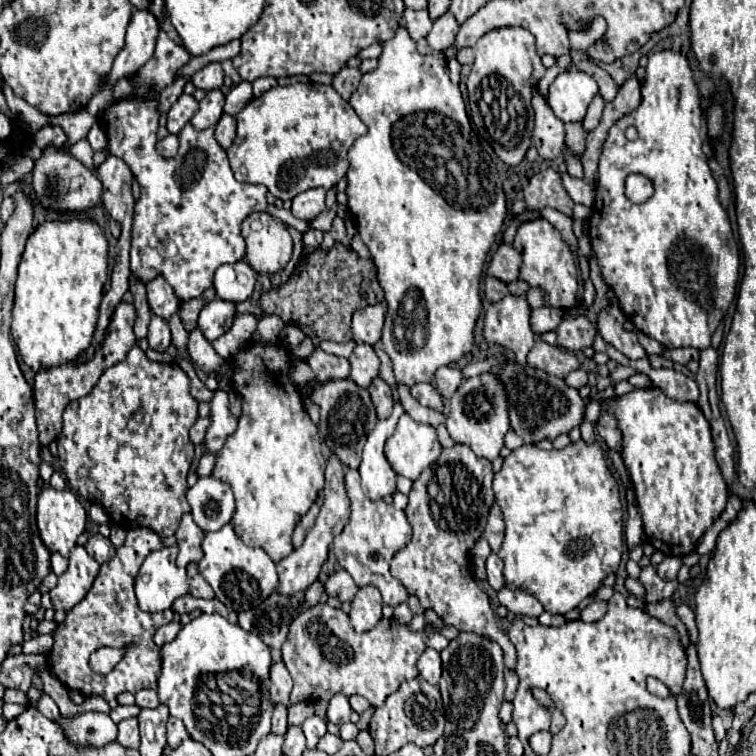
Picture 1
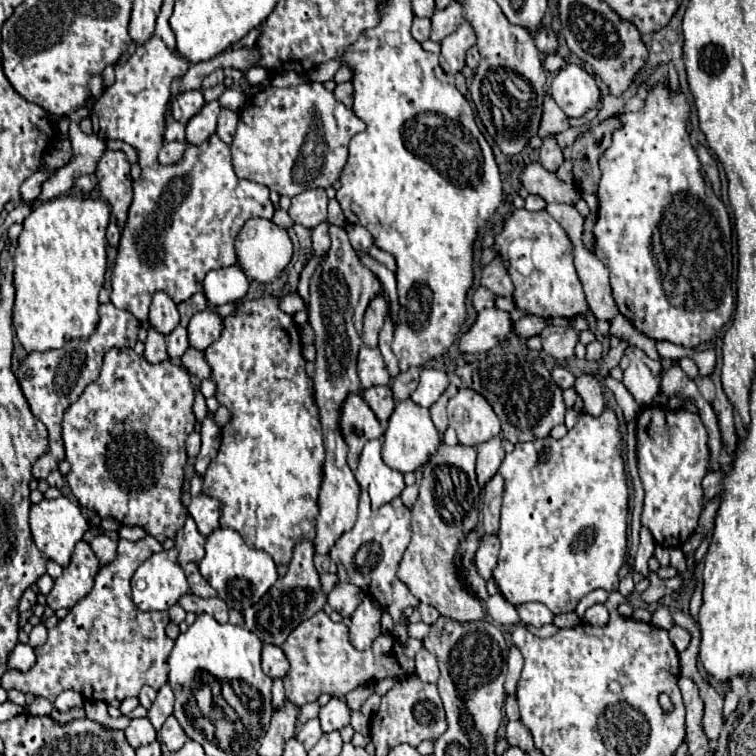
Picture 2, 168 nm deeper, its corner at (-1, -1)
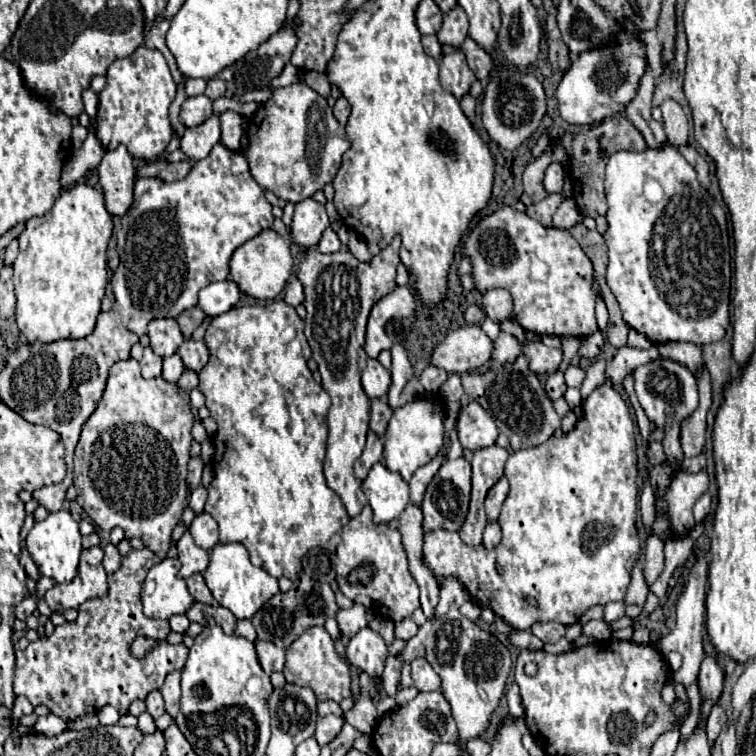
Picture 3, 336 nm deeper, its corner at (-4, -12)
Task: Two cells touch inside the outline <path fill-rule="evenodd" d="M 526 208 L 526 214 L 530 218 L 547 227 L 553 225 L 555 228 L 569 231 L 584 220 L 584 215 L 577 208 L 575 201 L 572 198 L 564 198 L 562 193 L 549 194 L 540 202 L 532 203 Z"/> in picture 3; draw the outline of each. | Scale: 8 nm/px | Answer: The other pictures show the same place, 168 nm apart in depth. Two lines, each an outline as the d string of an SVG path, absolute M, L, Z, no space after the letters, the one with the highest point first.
M562 193L549 194L540 202L527 206L526 214L543 224L543 226L550 227L552 225L552 217L560 204L563 203L563 199Z
M564 198L563 203L560 204L552 217L552 225L555 228L569 231L577 224L582 224L583 220L584 215L577 208L575 201L572 198Z

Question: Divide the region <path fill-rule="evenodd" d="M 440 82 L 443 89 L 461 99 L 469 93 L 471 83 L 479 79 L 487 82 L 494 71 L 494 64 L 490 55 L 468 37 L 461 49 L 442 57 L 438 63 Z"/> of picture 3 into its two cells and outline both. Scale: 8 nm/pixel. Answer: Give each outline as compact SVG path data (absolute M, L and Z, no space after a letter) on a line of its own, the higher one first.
M471 37L464 41L461 49L465 51L467 64L470 70L474 72L476 79L482 83L487 82L494 71L494 64L492 64L490 55L486 54Z
M455 49L442 57L438 65L443 89L451 92L458 99L469 93L471 83L474 82L476 77L467 64L464 50Z

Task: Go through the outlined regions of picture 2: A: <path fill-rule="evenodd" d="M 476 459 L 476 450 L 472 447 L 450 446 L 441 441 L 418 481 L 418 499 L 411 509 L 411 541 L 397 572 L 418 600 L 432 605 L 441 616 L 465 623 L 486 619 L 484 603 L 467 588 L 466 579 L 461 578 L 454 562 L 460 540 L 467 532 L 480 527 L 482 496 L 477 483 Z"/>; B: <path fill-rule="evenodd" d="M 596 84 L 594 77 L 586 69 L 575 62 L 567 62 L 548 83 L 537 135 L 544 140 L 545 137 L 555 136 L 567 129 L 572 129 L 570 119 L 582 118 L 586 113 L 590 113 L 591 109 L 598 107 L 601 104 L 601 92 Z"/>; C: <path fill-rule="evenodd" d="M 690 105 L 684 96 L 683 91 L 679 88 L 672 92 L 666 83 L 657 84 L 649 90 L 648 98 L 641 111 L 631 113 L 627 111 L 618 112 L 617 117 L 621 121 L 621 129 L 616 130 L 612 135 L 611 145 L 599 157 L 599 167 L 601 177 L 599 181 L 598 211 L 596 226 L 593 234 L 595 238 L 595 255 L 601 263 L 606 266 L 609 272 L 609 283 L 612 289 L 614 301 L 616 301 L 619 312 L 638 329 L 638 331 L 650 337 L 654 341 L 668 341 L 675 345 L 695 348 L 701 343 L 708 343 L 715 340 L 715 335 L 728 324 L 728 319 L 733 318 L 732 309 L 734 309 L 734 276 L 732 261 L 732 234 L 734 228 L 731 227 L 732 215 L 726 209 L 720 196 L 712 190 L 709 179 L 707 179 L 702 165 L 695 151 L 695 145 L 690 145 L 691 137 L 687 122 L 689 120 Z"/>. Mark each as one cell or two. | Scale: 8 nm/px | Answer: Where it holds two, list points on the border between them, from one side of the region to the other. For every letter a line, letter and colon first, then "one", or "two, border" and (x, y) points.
A: one
B: two, border (547, 91), (557, 105), (569, 119)
C: one

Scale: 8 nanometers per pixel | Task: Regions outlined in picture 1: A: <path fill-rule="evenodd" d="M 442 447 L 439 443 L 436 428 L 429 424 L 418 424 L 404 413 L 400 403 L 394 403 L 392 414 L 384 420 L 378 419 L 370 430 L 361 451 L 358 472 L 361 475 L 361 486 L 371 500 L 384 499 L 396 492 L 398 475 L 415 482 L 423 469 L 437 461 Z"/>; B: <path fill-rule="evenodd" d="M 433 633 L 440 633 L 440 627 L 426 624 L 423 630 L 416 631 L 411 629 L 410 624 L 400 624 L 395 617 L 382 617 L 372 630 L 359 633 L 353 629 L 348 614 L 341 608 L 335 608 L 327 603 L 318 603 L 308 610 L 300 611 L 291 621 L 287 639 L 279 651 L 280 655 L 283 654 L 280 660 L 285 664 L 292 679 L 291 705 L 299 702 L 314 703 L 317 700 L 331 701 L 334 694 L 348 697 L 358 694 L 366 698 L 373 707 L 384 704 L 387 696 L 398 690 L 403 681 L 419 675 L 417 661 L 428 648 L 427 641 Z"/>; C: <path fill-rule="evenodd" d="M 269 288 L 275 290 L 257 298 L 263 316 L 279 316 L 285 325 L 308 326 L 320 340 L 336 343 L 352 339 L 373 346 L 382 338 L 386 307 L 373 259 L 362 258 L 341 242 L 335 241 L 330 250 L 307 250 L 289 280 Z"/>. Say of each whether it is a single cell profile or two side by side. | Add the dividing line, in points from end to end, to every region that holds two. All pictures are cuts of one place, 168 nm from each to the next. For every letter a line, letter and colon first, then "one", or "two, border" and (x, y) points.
A: two, border (403, 412), (383, 446), (384, 456), (398, 474)
B: one
C: two, border (383, 303), (361, 307), (351, 316), (349, 329), (352, 338)

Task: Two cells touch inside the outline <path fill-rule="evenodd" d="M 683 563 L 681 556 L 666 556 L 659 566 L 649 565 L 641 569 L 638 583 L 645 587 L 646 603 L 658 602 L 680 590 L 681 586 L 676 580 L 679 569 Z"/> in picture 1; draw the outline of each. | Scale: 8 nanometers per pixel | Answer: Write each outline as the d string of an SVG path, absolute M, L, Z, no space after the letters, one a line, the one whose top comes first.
M666 556L665 560L656 567L657 574L664 580L676 580L679 569L683 563L681 556Z
M649 565L641 569L638 583L641 583L645 587L646 603L658 602L665 598L671 597L671 595L680 590L681 586L677 580L664 580L659 574L657 574L656 566Z

